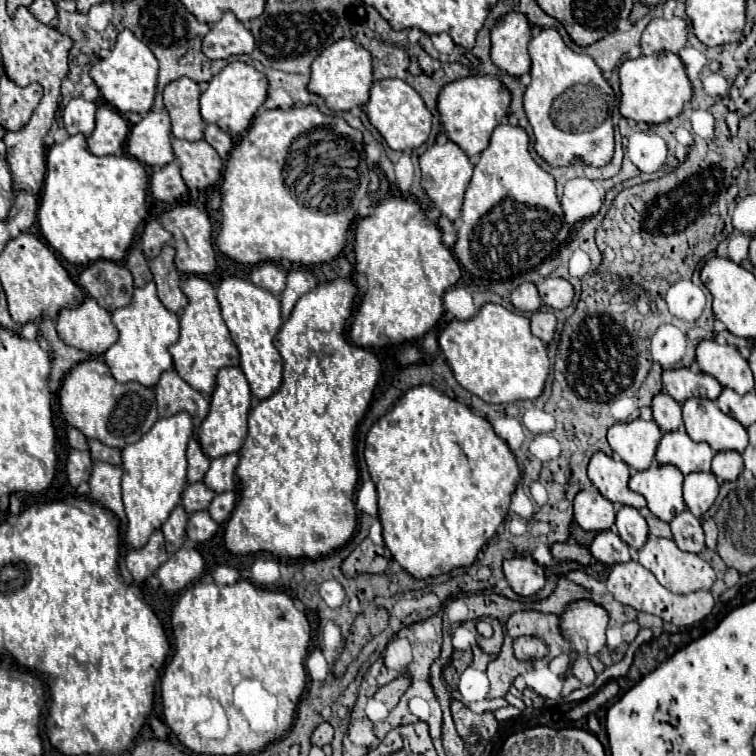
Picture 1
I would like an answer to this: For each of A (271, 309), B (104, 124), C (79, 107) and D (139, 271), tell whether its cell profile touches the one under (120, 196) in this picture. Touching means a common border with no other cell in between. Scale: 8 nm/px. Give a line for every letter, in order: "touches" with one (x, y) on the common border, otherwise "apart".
A: apart
B: touches (96, 154)
C: touches (78, 134)
D: touches (126, 252)

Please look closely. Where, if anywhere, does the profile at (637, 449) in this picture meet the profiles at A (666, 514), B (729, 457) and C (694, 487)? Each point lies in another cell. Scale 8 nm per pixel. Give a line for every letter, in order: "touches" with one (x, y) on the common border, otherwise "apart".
A: touches (644, 468)
B: apart
C: apart

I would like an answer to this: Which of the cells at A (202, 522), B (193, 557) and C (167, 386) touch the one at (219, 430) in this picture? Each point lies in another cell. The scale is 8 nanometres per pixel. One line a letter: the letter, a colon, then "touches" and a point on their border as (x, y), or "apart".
A: apart
B: apart
C: touches (207, 411)

